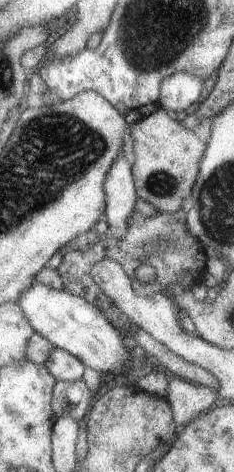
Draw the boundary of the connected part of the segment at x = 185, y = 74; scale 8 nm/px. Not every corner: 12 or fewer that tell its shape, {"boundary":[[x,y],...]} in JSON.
{"boundary":[[179,71],[161,83],[161,104],[183,113],[195,106],[203,77]]}

